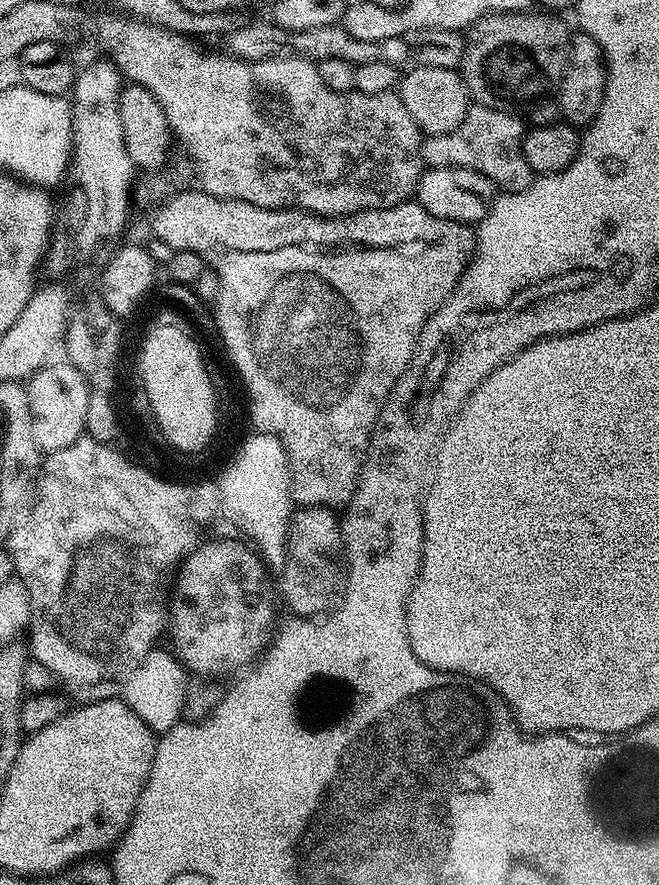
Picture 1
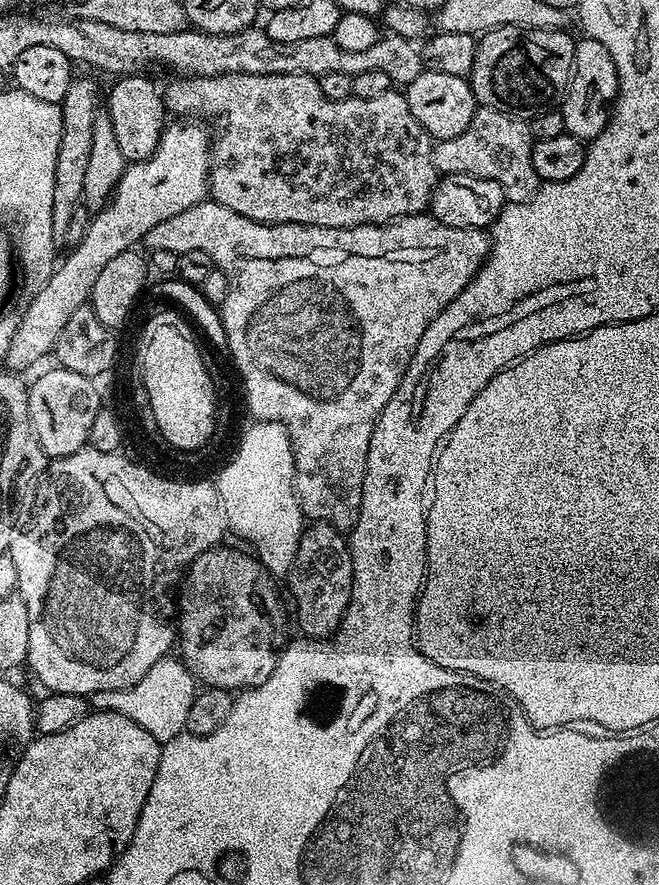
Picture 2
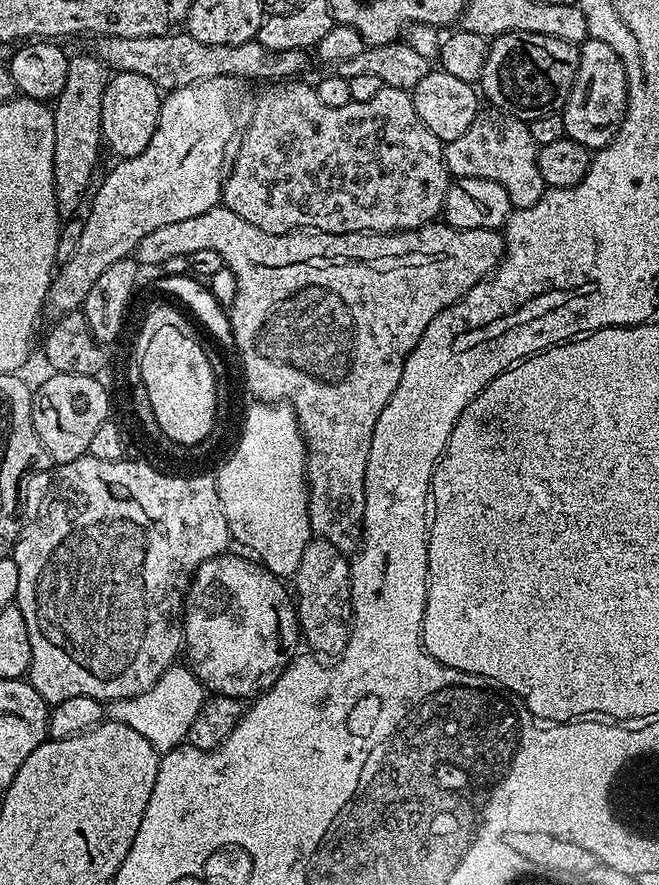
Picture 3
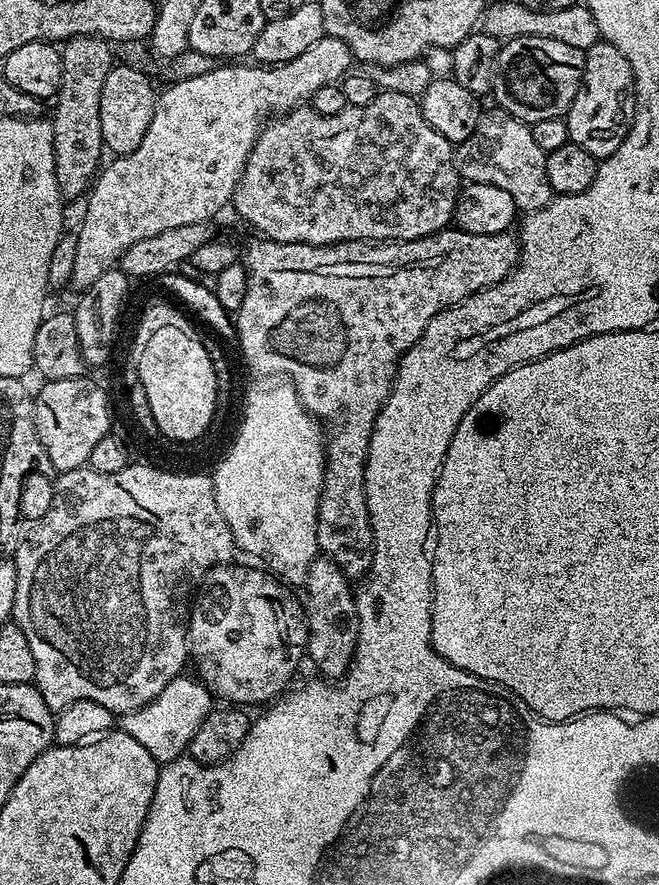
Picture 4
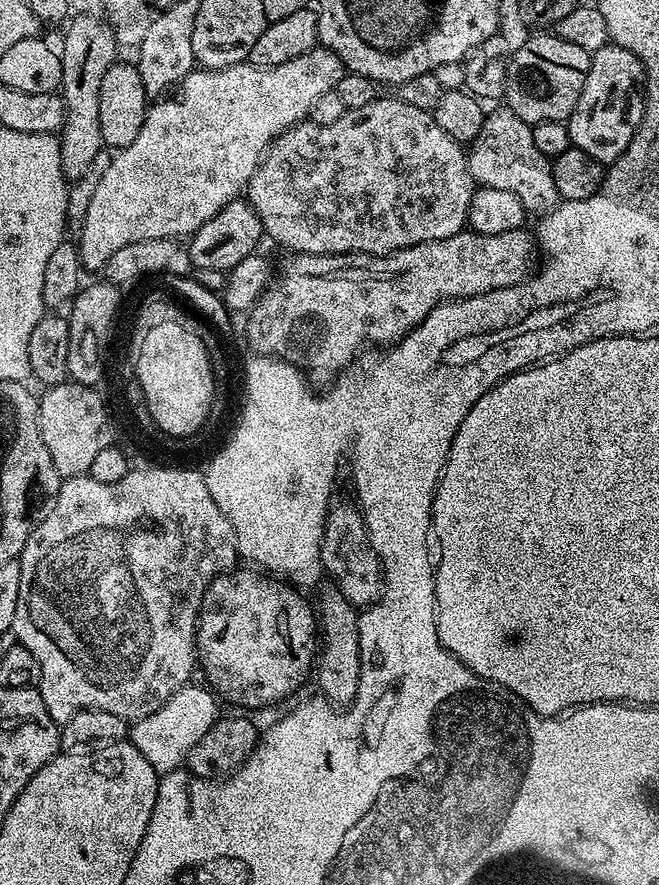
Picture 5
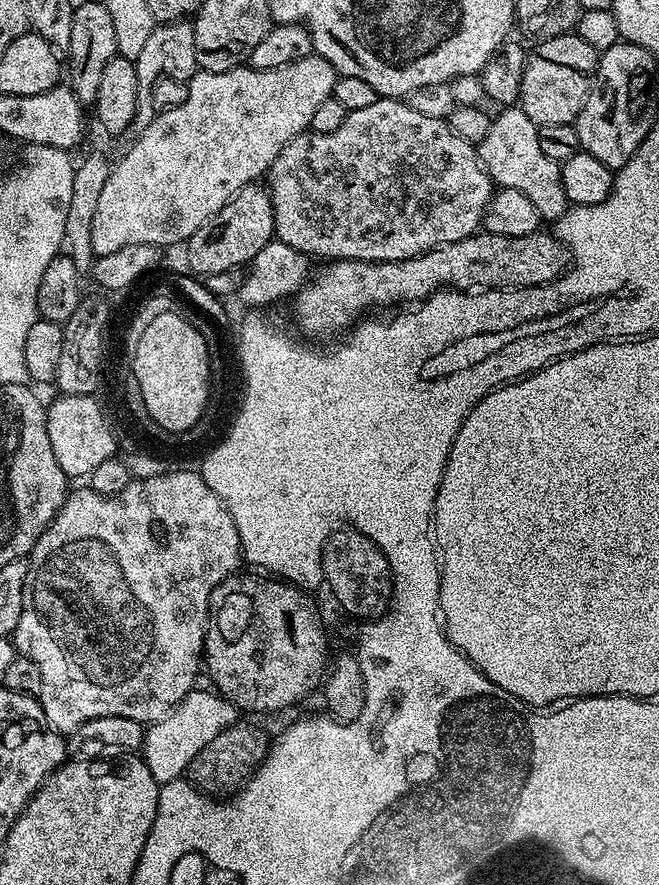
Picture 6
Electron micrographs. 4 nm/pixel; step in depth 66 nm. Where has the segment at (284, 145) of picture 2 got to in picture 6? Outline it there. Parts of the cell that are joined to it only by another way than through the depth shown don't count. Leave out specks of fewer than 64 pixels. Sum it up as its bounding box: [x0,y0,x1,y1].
[266,98,494,260]

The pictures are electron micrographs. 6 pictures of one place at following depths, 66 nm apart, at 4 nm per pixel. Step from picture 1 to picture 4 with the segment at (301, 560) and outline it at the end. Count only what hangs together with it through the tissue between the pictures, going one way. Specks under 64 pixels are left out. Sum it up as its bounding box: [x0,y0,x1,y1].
[302,558,360,678]

